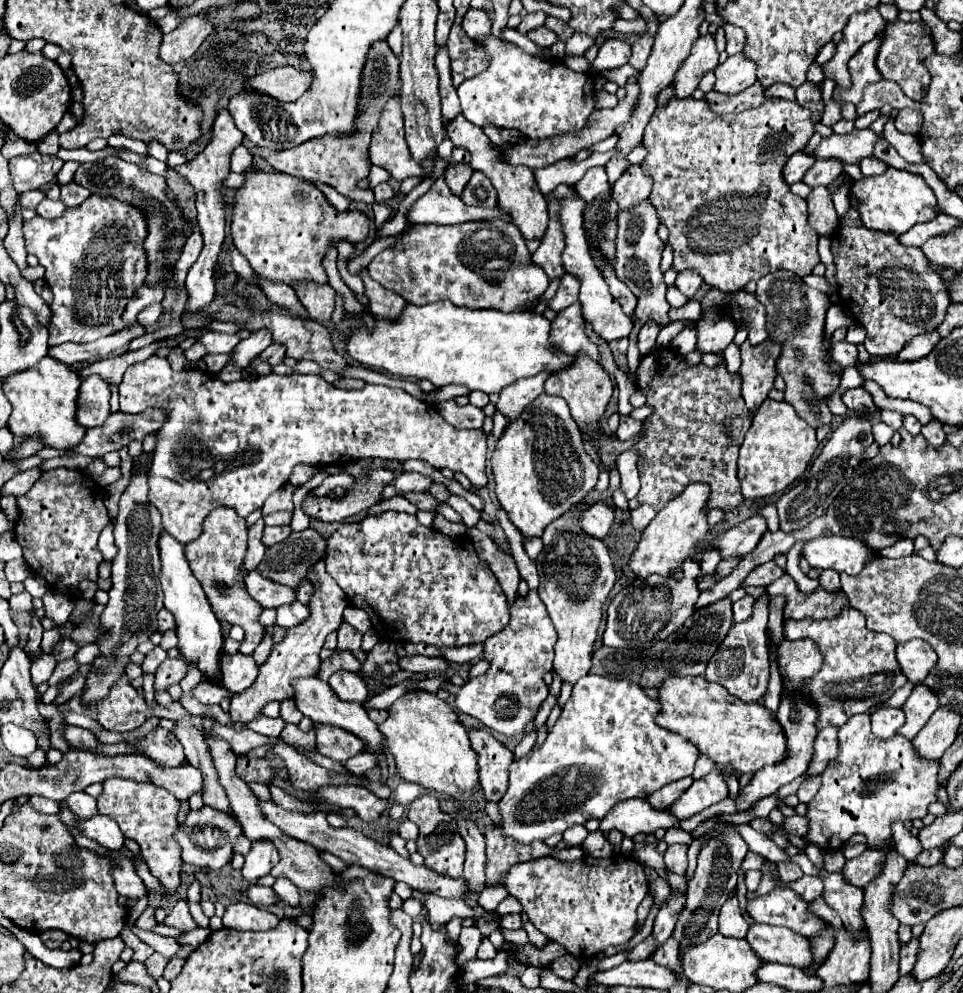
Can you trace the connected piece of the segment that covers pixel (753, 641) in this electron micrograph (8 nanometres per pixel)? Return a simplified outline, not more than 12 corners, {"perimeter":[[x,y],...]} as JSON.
{"perimeter":[[767,596],[733,624],[705,670],[743,702],[769,684]]}

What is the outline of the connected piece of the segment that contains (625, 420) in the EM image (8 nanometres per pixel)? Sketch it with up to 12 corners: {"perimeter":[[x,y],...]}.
{"perimeter":[[621,416],[617,438],[629,440],[641,430],[641,422]]}

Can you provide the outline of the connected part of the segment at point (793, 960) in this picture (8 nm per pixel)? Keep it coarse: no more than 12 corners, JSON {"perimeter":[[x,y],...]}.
{"perimeter":[[757,922],[745,940],[763,962],[807,968],[809,938]]}

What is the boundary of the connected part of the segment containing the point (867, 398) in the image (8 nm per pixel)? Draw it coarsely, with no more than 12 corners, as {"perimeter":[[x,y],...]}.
{"perimeter":[[861,386],[847,390],[843,402],[859,416],[877,412],[871,394]]}

